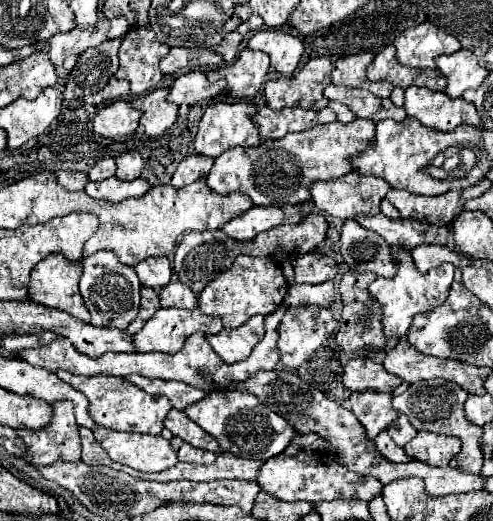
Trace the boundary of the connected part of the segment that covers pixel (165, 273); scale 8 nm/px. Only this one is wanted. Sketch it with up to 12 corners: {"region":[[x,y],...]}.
{"region":[[169,259],[135,265],[143,287],[161,289],[171,279]]}

